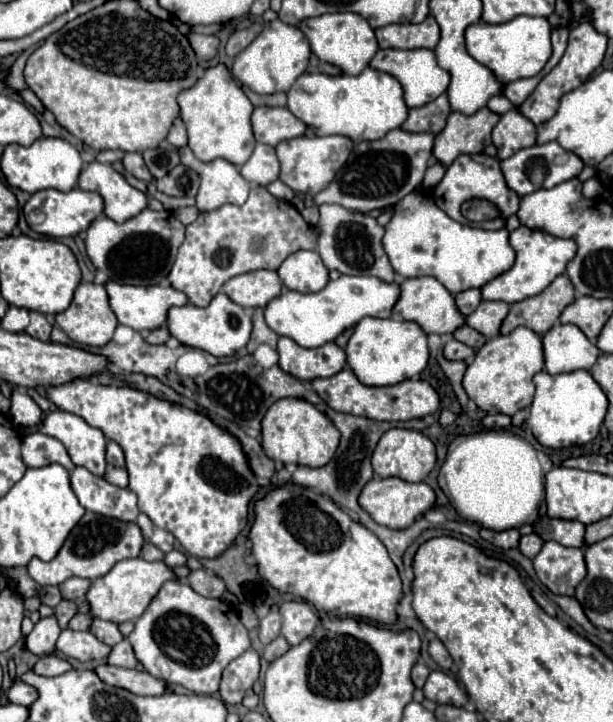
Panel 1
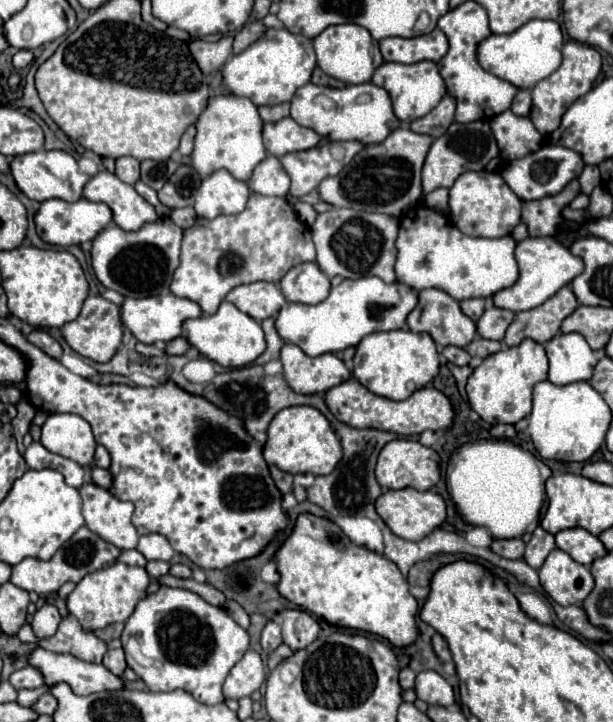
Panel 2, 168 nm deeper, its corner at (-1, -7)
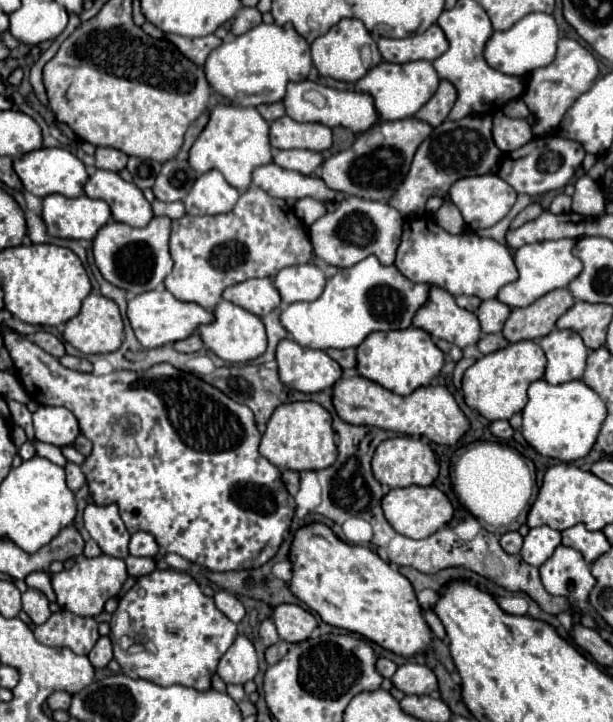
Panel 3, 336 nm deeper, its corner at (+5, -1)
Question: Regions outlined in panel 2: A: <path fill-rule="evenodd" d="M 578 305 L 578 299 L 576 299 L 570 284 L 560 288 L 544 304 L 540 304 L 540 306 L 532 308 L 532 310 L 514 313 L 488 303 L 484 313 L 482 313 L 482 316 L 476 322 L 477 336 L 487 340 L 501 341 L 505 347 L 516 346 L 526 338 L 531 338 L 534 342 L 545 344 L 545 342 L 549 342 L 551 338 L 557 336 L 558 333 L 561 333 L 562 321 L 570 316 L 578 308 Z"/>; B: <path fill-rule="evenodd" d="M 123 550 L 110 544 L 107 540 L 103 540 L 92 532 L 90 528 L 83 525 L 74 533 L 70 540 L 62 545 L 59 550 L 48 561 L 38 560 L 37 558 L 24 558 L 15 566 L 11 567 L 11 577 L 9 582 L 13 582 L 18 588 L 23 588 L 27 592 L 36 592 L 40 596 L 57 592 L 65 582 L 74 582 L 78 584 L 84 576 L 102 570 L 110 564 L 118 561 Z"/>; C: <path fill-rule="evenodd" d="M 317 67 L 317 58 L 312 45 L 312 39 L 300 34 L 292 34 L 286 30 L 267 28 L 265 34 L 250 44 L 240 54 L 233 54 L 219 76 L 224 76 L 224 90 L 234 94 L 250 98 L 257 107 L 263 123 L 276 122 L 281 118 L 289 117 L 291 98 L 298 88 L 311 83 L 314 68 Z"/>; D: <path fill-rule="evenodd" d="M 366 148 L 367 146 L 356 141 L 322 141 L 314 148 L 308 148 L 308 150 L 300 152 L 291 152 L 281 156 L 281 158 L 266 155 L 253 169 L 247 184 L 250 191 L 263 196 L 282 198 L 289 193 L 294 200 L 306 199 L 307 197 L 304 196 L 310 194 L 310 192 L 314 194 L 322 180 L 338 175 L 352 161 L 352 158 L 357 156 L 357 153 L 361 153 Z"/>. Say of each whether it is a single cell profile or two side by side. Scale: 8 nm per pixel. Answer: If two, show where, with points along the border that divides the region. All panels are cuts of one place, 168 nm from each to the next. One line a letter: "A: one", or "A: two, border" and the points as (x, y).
A: two, border (515, 313), (505, 329), (502, 341)
B: one
C: two, border (288, 103), (284, 101), (273, 105), (262, 104), (257, 107)
D: two, border (280, 158), (279, 162), (290, 180), (289, 192)

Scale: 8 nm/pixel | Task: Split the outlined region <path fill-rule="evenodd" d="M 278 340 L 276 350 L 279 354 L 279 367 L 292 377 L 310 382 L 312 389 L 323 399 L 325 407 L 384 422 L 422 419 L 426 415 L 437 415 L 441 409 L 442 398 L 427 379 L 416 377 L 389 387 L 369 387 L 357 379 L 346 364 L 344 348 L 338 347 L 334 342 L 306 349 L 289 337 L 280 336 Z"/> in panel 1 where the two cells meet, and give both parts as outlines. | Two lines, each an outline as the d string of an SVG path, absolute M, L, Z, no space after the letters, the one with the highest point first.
M280 336L278 340L276 350L279 354L279 367L301 381L333 377L347 365L344 348L334 342L306 349L289 337Z
M348 365L333 377L312 379L310 383L312 389L323 399L325 407L374 421L404 422L422 419L426 415L437 415L442 404L438 390L427 379L416 377L389 387L369 387L357 379Z

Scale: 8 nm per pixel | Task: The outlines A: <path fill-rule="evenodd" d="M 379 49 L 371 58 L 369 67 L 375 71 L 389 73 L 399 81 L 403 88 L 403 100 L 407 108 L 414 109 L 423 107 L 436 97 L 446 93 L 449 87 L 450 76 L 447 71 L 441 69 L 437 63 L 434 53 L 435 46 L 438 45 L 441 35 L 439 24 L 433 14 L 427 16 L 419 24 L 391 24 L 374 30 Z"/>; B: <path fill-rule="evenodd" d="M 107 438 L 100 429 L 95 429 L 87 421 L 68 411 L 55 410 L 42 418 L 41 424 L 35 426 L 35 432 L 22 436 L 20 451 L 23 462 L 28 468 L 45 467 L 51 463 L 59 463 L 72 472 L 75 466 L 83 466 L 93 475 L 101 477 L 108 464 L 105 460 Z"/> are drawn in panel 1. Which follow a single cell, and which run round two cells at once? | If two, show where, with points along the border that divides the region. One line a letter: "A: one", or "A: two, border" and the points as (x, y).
A: two, border (379, 48), (429, 48), (433, 50)
B: two, border (35, 431), (40, 431), (56, 438), (75, 465)

